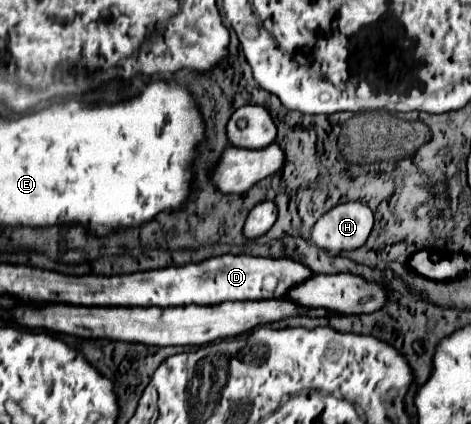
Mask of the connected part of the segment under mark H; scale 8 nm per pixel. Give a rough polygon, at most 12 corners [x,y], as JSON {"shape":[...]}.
{"shape":[[340,203],[316,221],[310,241],[330,253],[358,249],[374,217]]}

